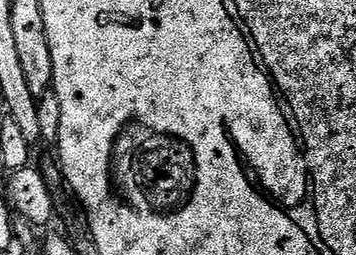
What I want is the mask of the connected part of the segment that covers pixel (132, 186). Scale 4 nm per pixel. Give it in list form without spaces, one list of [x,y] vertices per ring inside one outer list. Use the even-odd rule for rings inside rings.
[[[137,115],[126,116],[126,120],[118,124],[118,132],[114,140],[110,140],[110,152],[106,155],[106,169],[113,176],[112,182],[106,187],[108,206],[124,214],[144,218],[144,222],[166,222],[172,213],[185,214],[191,202],[197,200],[195,188],[200,182],[200,177],[193,148],[183,137],[177,137],[175,133],[160,132],[152,126],[142,124]]]

